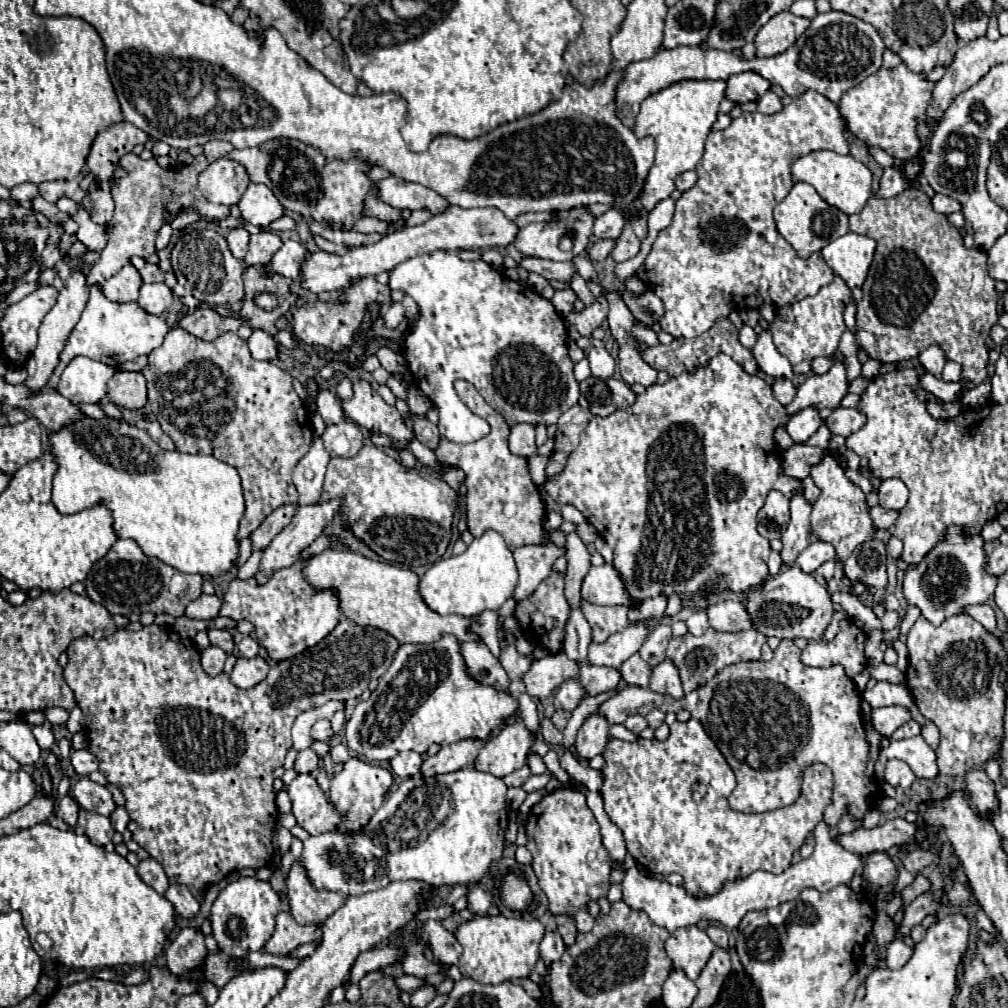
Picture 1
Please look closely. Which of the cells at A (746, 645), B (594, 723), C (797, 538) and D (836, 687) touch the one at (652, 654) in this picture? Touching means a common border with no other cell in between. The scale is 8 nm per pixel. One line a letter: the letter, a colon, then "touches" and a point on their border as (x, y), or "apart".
A: touches (667, 646)
B: apart
C: apart
D: apart

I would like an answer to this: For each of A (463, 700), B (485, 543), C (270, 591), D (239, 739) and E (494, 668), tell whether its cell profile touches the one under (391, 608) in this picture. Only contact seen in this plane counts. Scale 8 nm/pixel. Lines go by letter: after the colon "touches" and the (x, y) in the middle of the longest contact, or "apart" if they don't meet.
A: touches (433, 641)
B: touches (437, 611)
C: touches (324, 588)
D: touches (374, 627)
E: touches (471, 642)

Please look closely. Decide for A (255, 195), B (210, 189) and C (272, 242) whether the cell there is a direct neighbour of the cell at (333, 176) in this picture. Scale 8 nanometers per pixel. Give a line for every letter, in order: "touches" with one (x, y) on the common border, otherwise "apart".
A: touches (272, 191)
B: touches (242, 165)
C: apart

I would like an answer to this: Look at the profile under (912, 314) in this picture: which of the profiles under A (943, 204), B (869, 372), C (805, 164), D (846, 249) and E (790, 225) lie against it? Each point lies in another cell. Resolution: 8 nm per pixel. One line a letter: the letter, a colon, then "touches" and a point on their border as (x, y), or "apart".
A: touches (934, 209)
B: touches (876, 359)
C: touches (863, 207)
D: touches (873, 253)
E: touches (848, 223)

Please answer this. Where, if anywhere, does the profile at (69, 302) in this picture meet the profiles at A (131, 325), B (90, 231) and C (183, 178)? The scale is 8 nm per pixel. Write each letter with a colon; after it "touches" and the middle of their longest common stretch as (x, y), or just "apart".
A: touches (67, 337)
B: apart
C: touches (86, 279)

